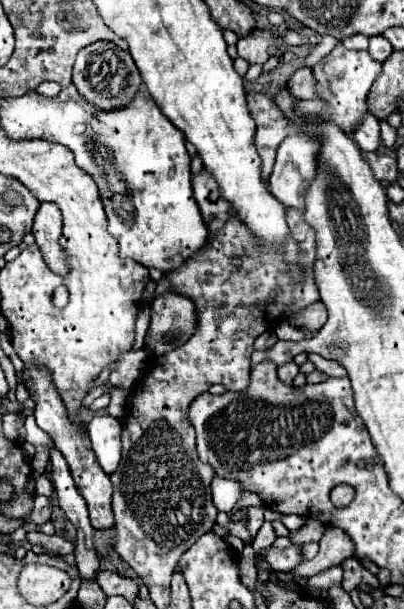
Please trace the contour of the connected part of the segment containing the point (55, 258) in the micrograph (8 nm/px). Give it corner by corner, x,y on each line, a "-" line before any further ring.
42,203
32,225
32,233
36,237
36,245
42,251
44,263
50,269
66,269
66,259
58,245
60,231
62,231
62,215
58,213
58,207

